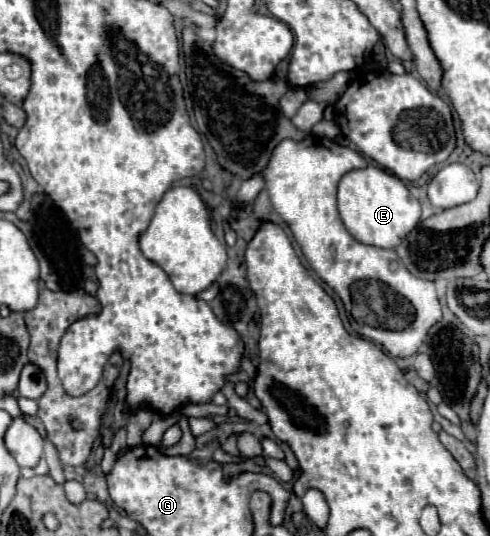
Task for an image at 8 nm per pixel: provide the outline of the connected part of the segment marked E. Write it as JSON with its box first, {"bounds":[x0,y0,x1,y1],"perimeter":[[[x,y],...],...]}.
{"bounds":[337,166,421,248],"perimeter":[[[367,166],[347,172],[339,180],[337,206],[345,228],[351,236],[363,244],[373,244],[379,248],[395,248],[411,228],[419,222],[421,204],[409,192],[409,188],[391,172],[379,166]]]}

